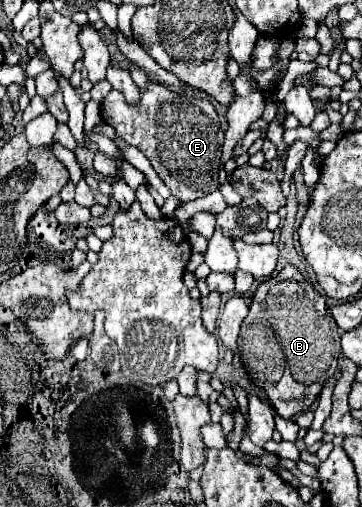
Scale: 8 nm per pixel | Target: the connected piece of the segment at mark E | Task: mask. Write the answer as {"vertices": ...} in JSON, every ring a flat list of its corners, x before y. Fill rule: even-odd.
{"vertices":[[147,81,147,87,139,89,139,93,139,103,131,105,125,101,123,93,111,91,101,103,101,119,115,129,117,137,135,145,151,161,173,197,193,201,221,189,227,193,229,205,239,205,241,197,231,185,219,187,219,159,225,131,211,101,185,91,171,91,155,81],[191,177,195,177,195,181,189,181]]}

